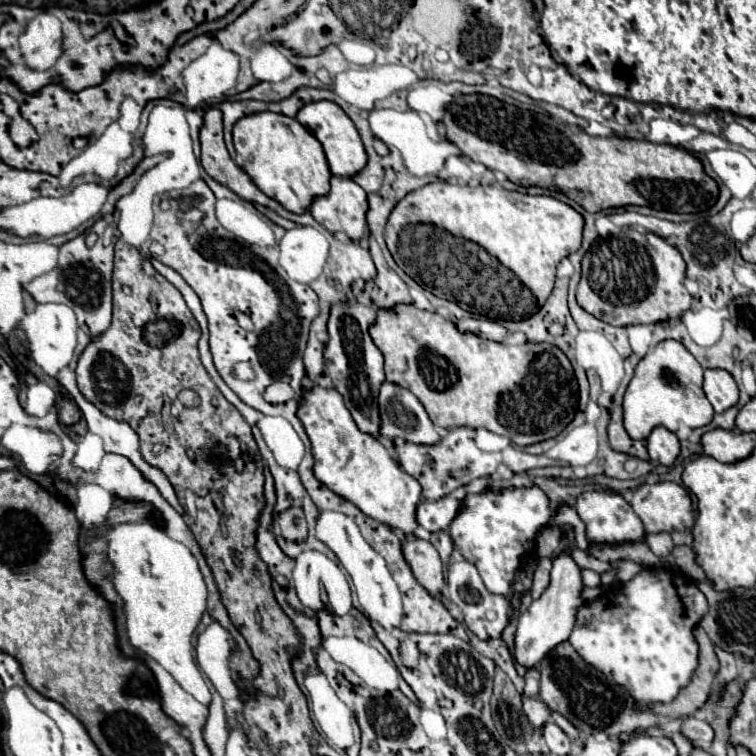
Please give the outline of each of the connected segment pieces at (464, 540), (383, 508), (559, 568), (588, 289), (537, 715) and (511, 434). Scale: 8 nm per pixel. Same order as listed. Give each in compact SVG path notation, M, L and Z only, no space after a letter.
M539 486L503 490L499 496L493 492L467 494L461 512L451 524L451 540L461 554L477 566L485 586L493 594L507 594L521 560L531 554L535 536L549 524L551 510L549 498Z
M315 386L305 392L297 414L313 446L315 478L337 496L355 504L365 516L389 526L391 530L401 530L405 536L413 534L417 528L415 510L421 500L421 484L391 460L389 452L377 438L363 434L355 426L345 408L343 396L333 388L325 390Z
M567 540L561 542L561 556L553 562L553 570L551 570L551 586L543 592L543 596L539 600L533 600L533 604L529 606L527 612L523 612L519 616L517 622L517 630L515 630L515 662L529 668L535 668L551 650L555 650L555 646L559 646L561 642L565 642L575 626L575 614L577 608L581 604L585 604L585 600L581 598L581 590L583 590L583 582L581 582L581 568L573 562L573 558L569 556L569 548L571 544Z
M629 228L621 236L597 238L591 248L583 256L583 274L577 288L577 304L593 314L595 318L611 324L611 326L629 326L629 324L651 324L663 322L669 318L681 318L691 308L691 294L683 286L685 280L685 262L679 250L667 244L663 238L655 234L639 234Z
M523 696L523 710L525 710L525 714L527 714L533 730L541 730L541 728L547 724L549 716L551 716L549 708L547 708L539 698L533 700L533 698Z
M399 304L393 310L379 310L377 320L371 326L371 338L385 356L385 378L411 390L419 402L423 402L423 408L435 426L485 428L509 438L517 446L529 446L555 438L577 414L579 388L573 366L557 346L545 342L505 346L469 332L461 334L453 322L443 320L433 312L417 310L411 304Z

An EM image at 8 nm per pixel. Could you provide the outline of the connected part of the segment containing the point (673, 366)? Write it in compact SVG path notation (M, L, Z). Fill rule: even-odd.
M663 340L655 346L655 350L651 350L635 368L633 380L627 386L627 392L623 396L623 426L627 430L627 434L633 440L645 440L647 438L647 448L649 448L649 458L651 462L659 462L663 466L671 466L677 456L679 456L679 440L673 432L677 432L681 426L689 426L689 428L703 428L707 424L711 424L713 420L713 410L711 404L707 402L705 394L703 394L703 368L701 364L691 356L691 352L677 340Z

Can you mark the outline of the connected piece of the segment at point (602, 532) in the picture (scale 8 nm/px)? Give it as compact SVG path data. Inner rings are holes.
M584 492L577 497L575 508L587 526L587 538L595 544L621 544L635 542L645 536L643 524L631 510L629 502L619 494L609 492Z

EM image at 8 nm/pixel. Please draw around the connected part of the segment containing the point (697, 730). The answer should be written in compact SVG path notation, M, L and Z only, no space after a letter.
M693 716L685 718L683 734L685 734L689 740L693 740L693 744L699 746L699 748L707 748L707 746L713 742L713 736L715 736L713 728L711 728L707 722L697 720L697 718L693 718Z

